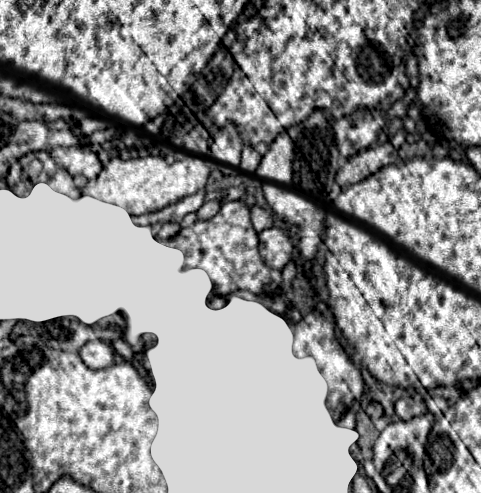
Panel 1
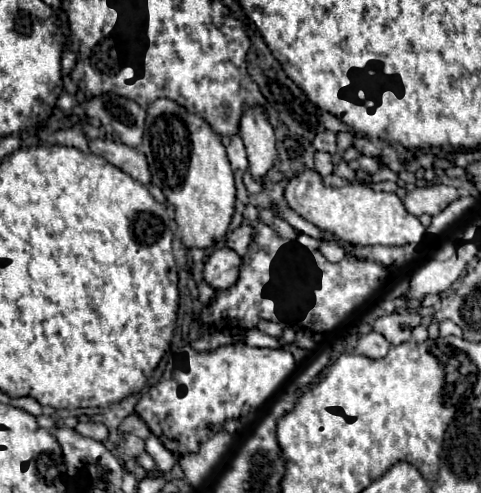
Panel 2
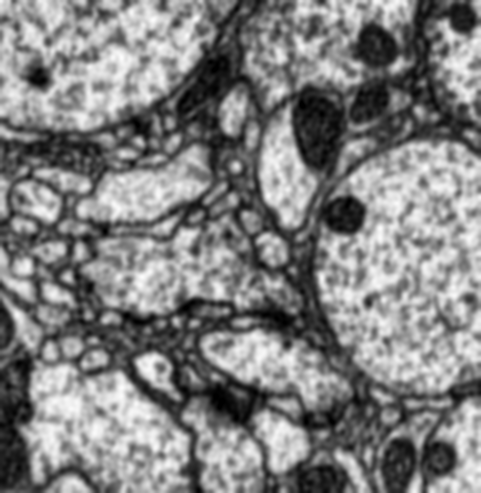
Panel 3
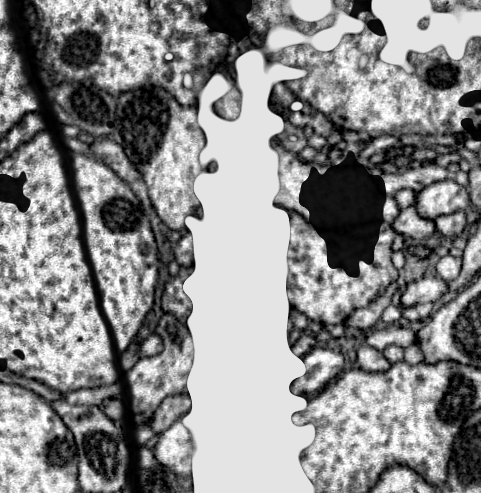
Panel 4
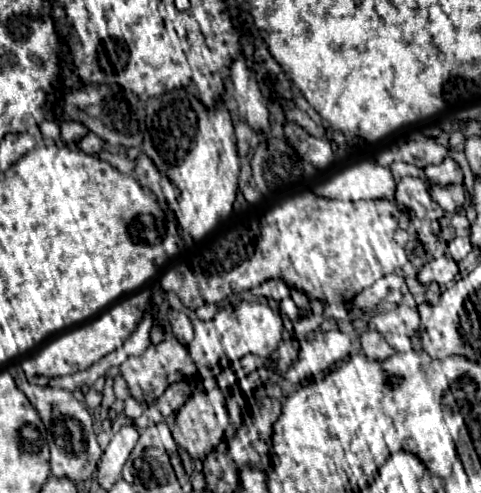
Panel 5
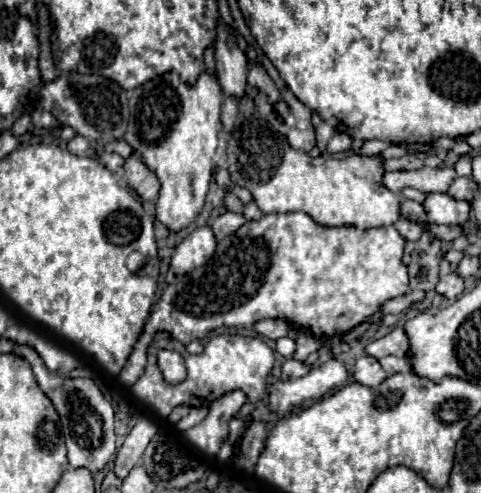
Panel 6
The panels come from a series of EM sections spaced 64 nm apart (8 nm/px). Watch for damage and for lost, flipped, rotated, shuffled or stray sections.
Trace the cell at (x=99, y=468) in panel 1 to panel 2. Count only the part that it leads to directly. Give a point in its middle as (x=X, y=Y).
(x=367, y=415)

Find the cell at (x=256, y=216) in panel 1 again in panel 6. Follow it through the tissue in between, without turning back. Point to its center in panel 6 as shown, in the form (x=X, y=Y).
(x=227, y=225)

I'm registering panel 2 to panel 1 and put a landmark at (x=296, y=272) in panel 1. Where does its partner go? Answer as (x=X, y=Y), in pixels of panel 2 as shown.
(x=204, y=304)

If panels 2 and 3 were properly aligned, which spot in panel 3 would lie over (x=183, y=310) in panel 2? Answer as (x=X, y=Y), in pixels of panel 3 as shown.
(x=310, y=296)

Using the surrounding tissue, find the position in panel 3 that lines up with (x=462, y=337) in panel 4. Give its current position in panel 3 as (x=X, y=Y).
(x=6, y=334)

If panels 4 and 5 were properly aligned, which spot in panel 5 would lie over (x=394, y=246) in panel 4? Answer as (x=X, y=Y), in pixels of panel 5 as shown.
(x=395, y=226)

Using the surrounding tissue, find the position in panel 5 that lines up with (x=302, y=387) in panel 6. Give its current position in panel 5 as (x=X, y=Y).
(x=310, y=353)

